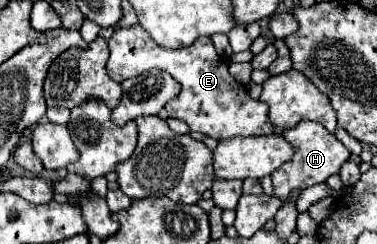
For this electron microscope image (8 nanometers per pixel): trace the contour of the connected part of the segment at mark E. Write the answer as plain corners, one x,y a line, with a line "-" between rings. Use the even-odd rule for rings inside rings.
133,25
129,29
117,29
109,39
109,49
111,55
107,61
107,73
117,83
137,77
151,67
163,69
177,77
181,83
181,93
168,101
165,109
169,117
185,121
191,131
205,133
213,139
273,135
275,127
269,121
269,107
259,99
251,99
247,89
233,79
229,73
229,63
217,55
211,37
199,37
191,47
171,51
153,43
141,25

